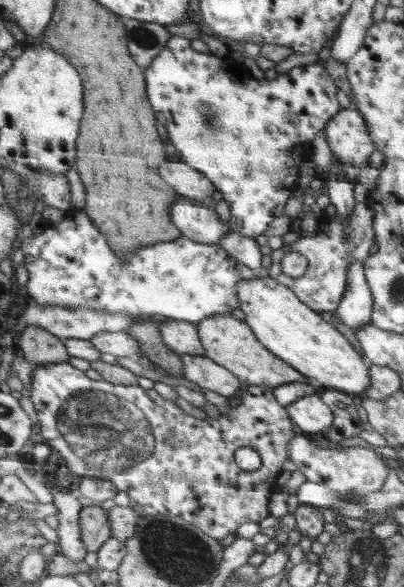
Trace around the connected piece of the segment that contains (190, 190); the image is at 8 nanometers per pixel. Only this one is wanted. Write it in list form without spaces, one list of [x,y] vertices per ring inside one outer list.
[[[180,158],[175,160],[181,160],[181,162],[169,162],[167,172],[163,172],[163,178],[169,184],[173,184],[179,194],[200,203],[212,203],[213,192],[218,190],[214,180],[187,164],[187,161]]]

